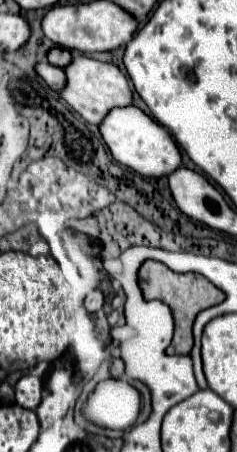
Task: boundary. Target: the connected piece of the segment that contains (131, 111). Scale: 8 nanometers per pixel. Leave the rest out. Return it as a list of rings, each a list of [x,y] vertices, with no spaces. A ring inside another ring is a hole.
[[[136,105],[116,107],[104,115],[104,121],[98,125],[104,143],[108,145],[114,161],[130,167],[132,171],[146,177],[162,177],[180,167],[180,151],[172,141],[170,133],[158,125],[152,117],[148,117]]]

